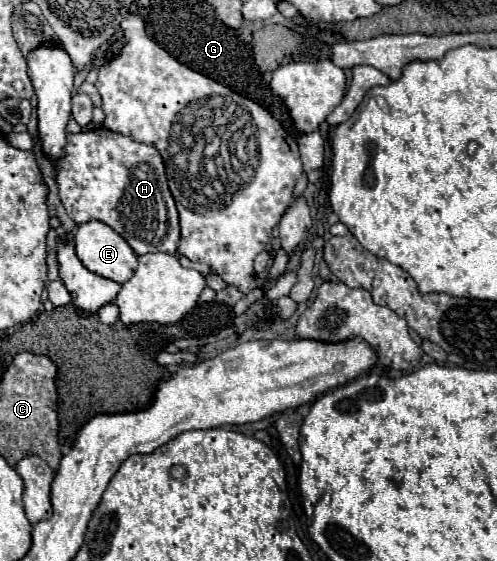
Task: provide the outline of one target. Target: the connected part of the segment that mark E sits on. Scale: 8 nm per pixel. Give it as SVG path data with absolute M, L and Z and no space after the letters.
M87 221L87 223L79 225L79 229L73 237L73 243L75 243L75 253L77 253L79 261L89 271L93 271L101 277L107 277L117 283L125 283L127 279L133 277L133 273L137 269L137 255L129 247L129 243L117 231L113 231L109 225L105 225L101 221Z

